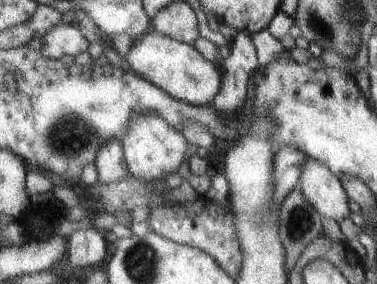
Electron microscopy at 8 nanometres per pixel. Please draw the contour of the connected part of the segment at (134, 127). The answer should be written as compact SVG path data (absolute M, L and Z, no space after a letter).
M153 113L136 116L122 142L132 175L147 182L165 180L169 175L179 173L185 163L185 153L189 155L187 136L163 116Z

